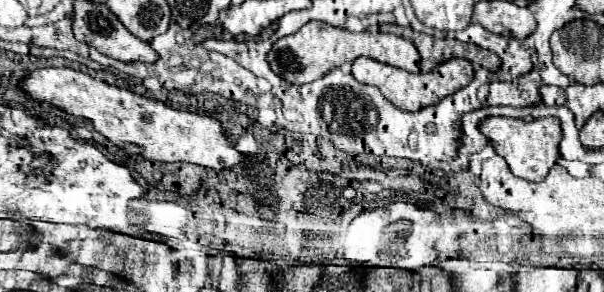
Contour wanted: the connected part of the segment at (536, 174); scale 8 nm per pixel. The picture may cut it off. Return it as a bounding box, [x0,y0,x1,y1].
[480,117,562,181]

